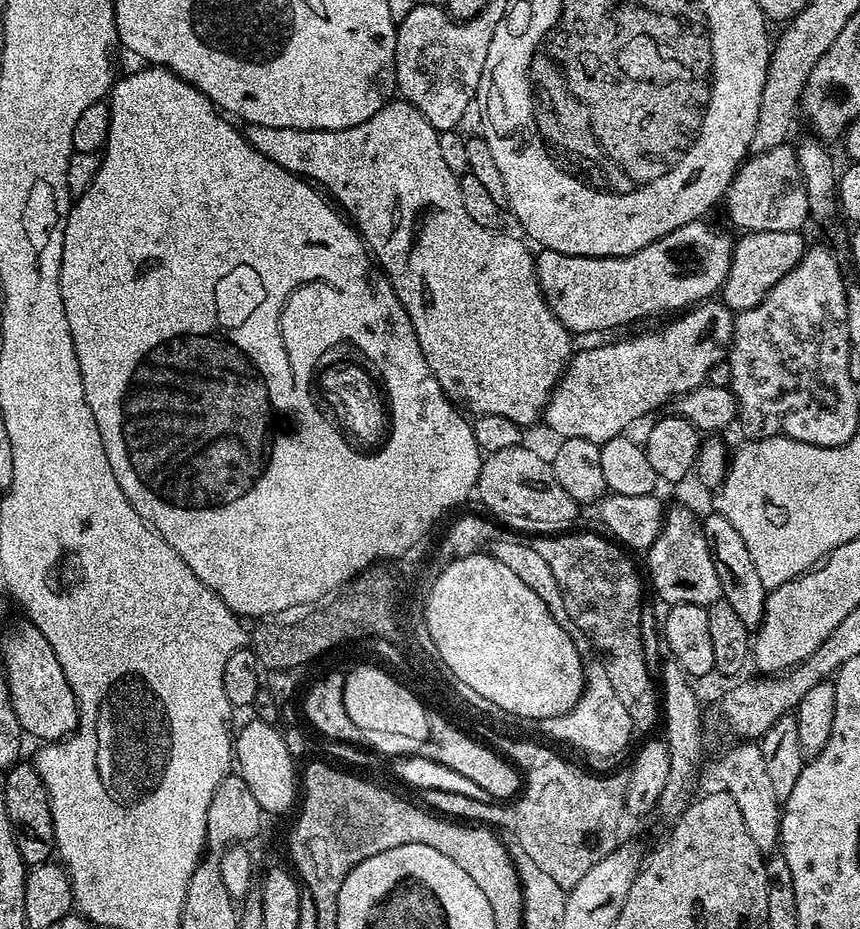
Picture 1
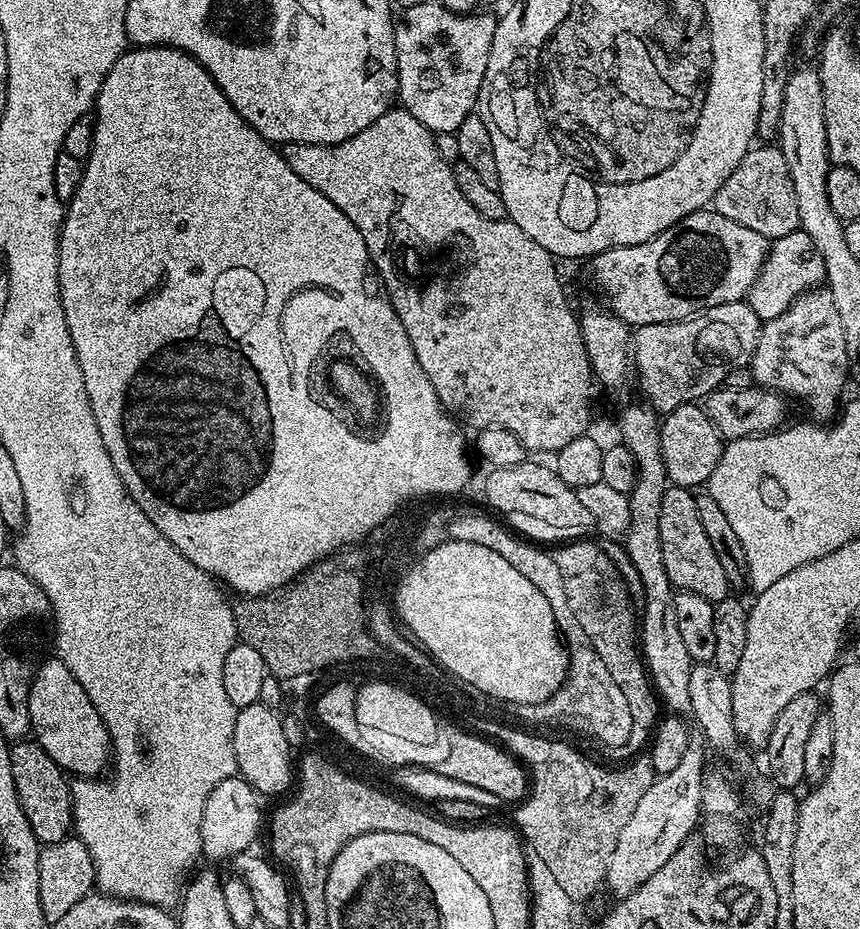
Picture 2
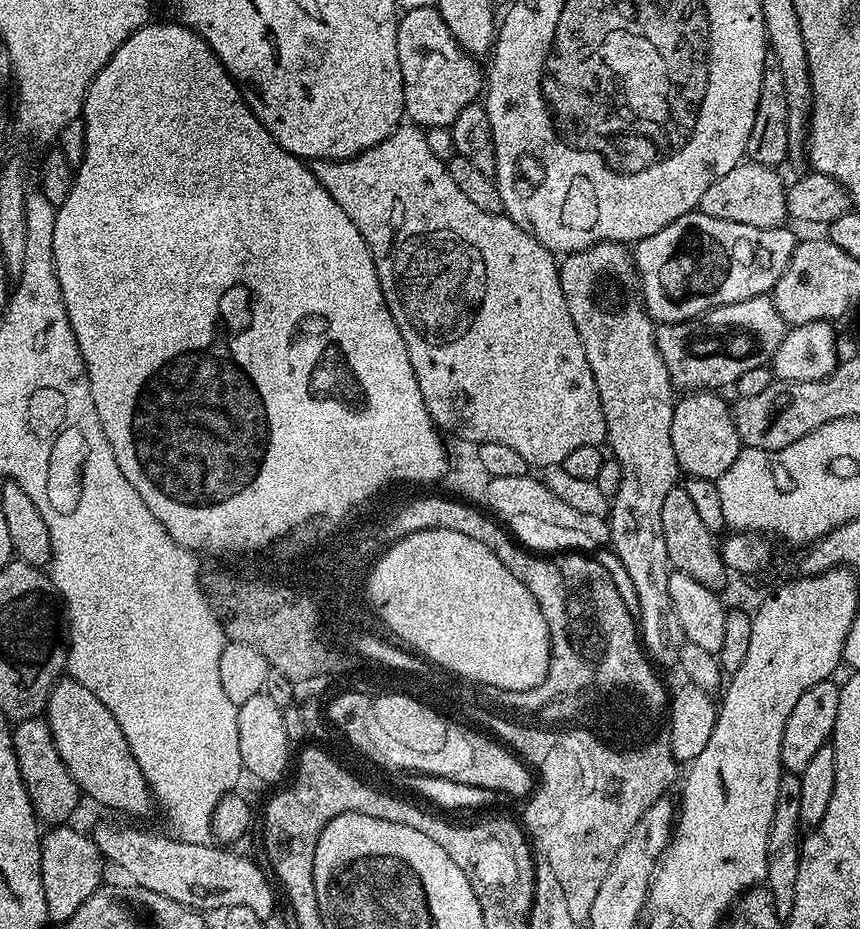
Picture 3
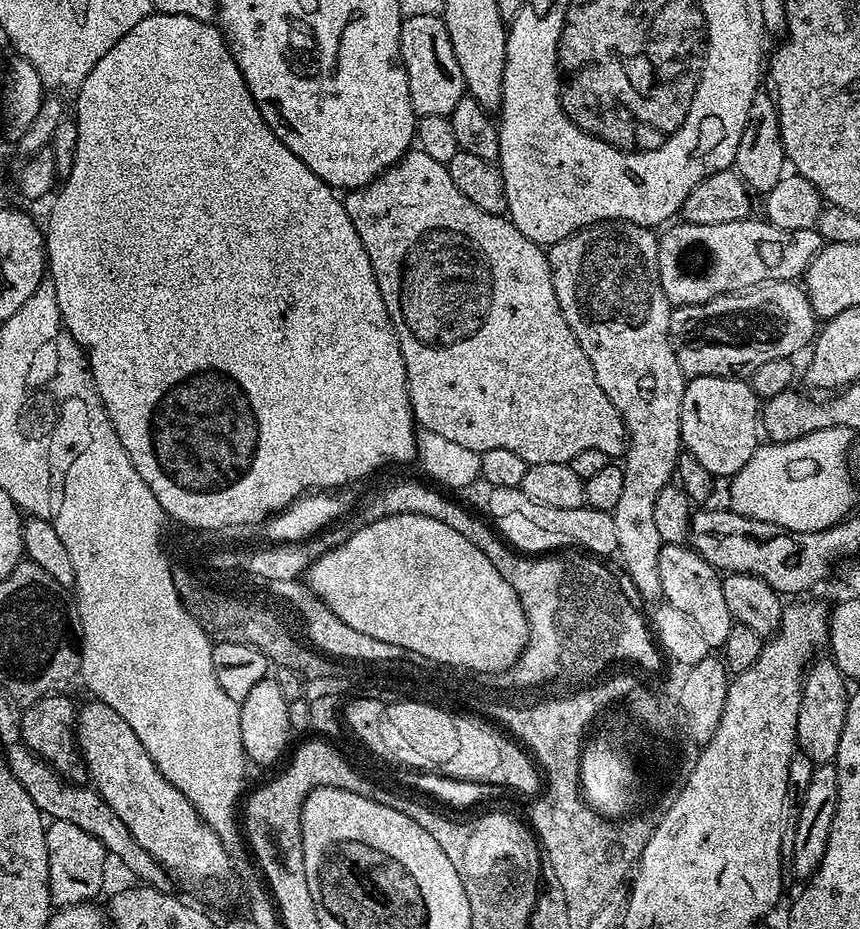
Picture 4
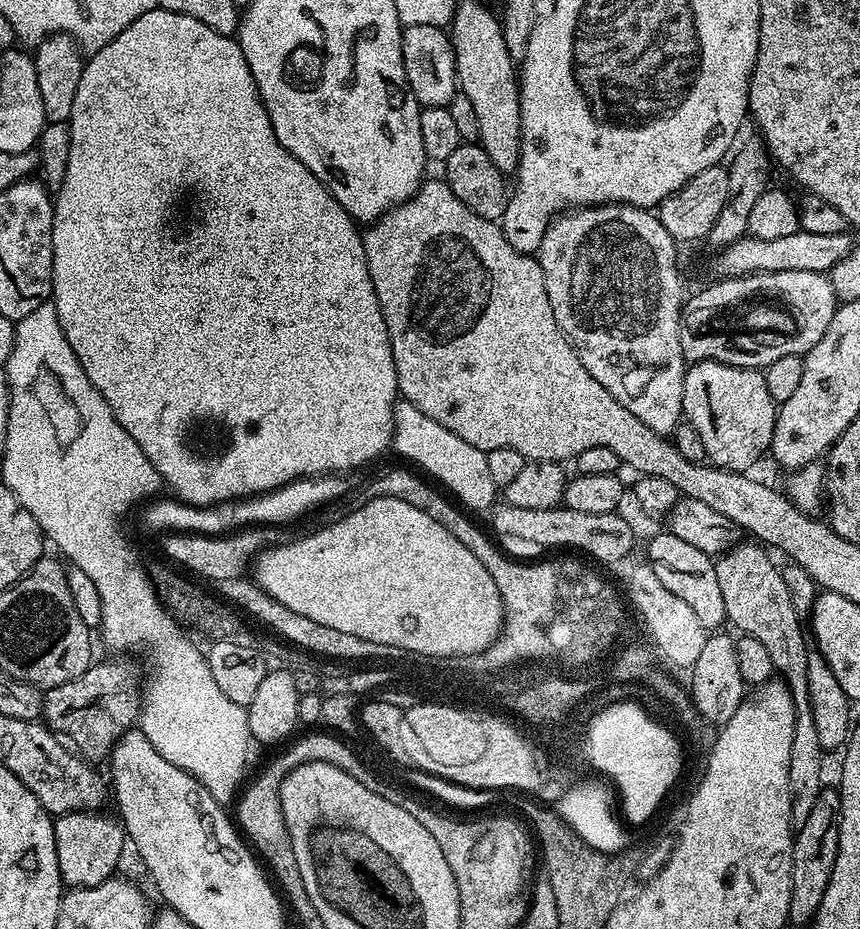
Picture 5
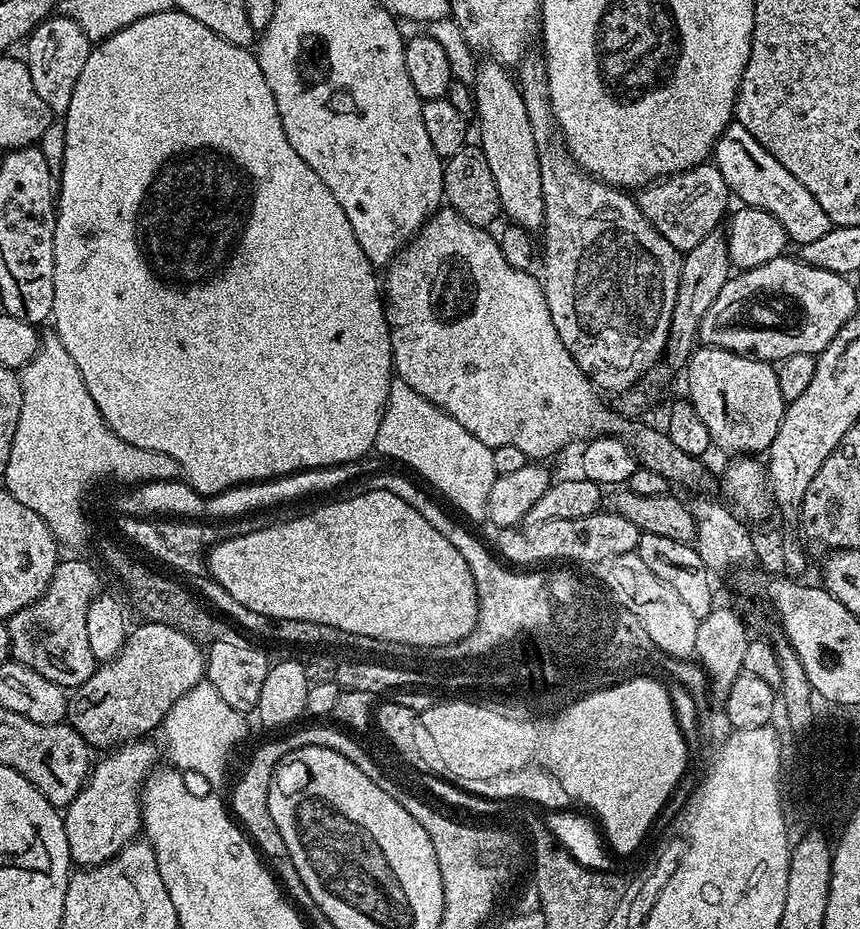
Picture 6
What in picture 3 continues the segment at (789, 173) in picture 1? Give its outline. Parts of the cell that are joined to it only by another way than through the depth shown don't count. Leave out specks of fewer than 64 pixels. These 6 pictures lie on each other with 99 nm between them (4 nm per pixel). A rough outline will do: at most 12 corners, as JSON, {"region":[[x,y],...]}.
{"region":[[736,164],[706,186],[699,211],[746,226],[789,219],[786,180]]}

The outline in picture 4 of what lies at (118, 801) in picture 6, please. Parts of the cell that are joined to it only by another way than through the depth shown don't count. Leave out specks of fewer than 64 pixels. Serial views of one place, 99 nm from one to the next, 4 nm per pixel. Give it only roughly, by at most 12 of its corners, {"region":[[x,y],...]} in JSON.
{"region":[[69,820],[45,827],[53,905],[95,901],[110,860]]}

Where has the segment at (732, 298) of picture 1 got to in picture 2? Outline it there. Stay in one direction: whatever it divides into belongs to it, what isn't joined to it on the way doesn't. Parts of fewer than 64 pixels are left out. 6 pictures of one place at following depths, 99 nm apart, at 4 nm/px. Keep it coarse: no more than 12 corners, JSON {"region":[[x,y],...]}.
{"region":[[810,234],[769,243],[746,303],[761,322],[819,289],[824,267]]}

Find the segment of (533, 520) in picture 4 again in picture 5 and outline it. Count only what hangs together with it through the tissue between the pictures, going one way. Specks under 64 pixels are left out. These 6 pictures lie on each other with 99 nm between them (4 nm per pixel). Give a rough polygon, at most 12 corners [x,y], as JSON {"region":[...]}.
{"region":[[563,506],[491,509],[491,531],[513,558],[581,548],[600,565],[632,552],[616,512]]}

